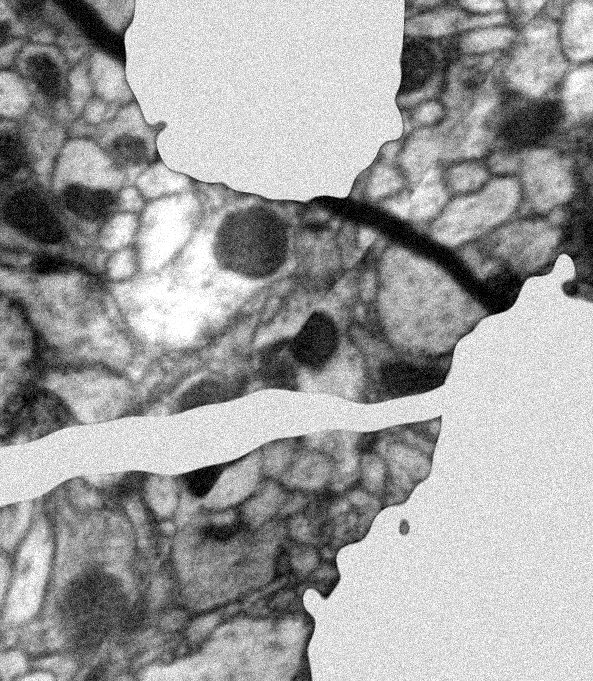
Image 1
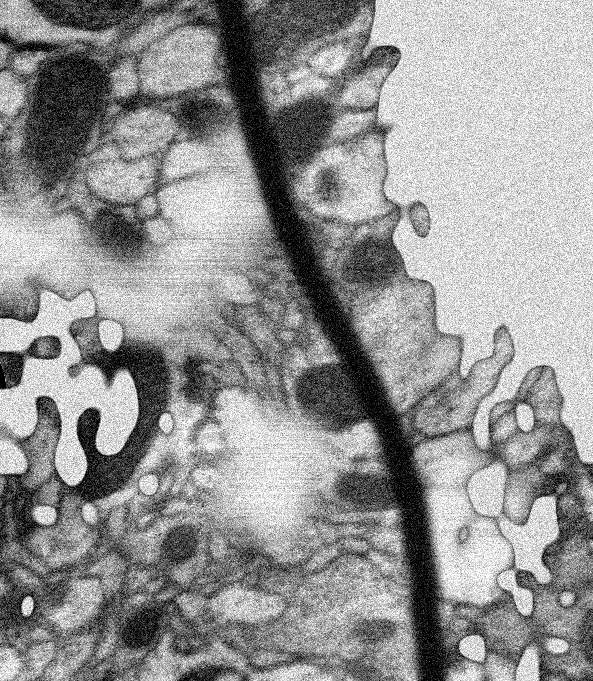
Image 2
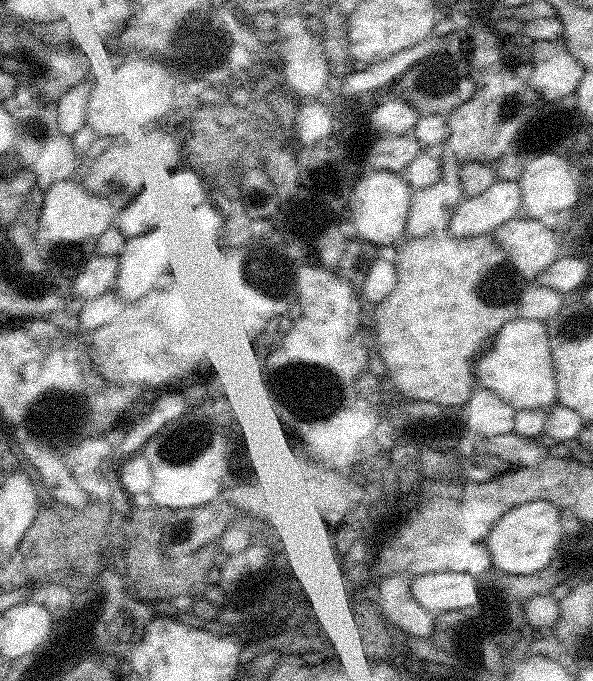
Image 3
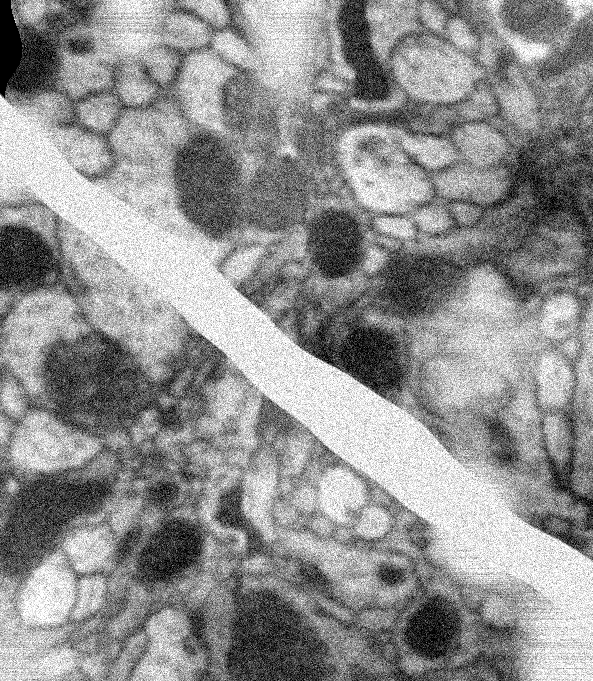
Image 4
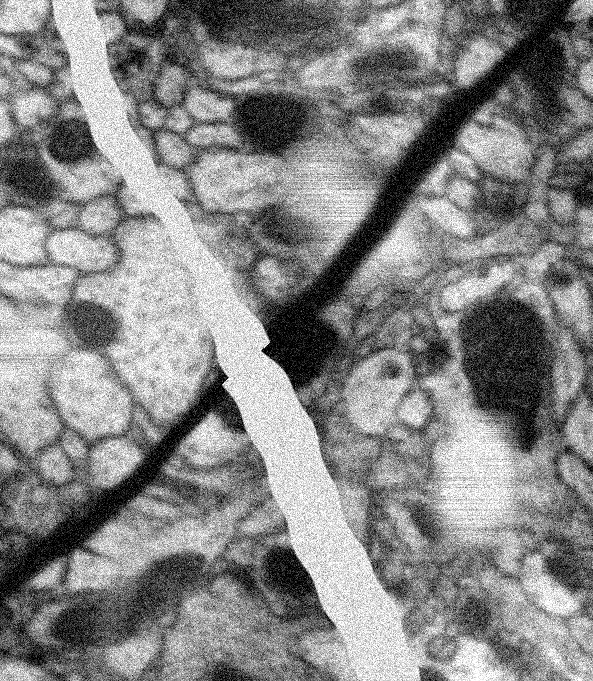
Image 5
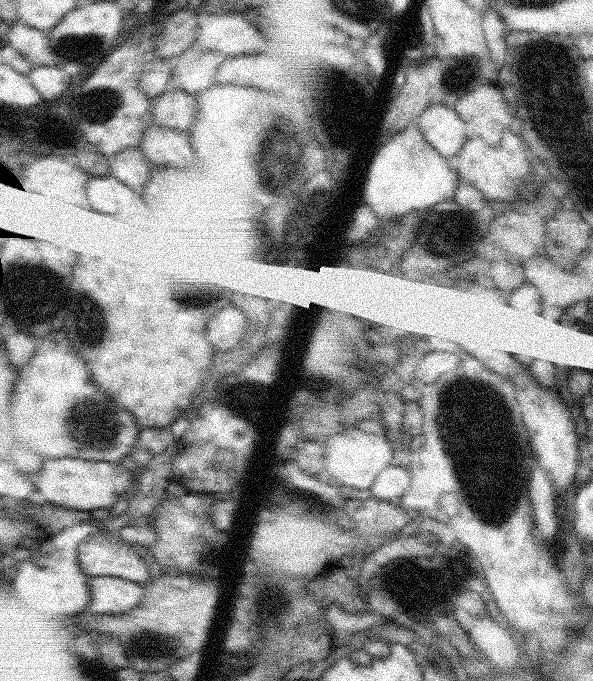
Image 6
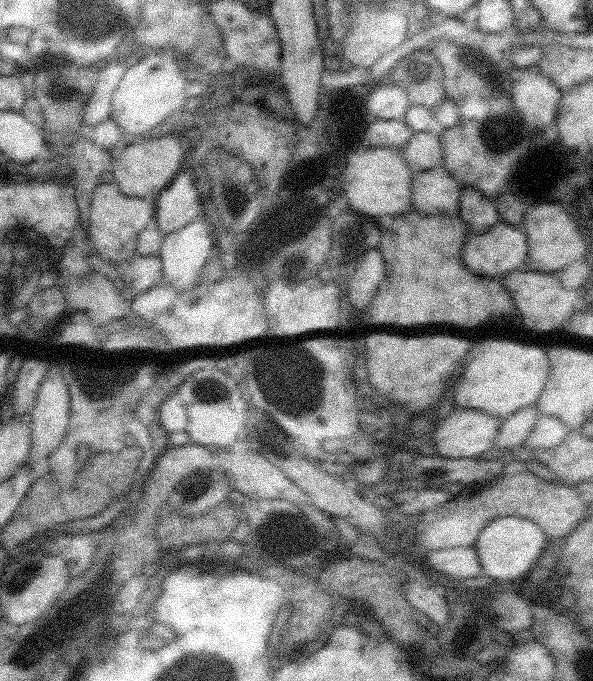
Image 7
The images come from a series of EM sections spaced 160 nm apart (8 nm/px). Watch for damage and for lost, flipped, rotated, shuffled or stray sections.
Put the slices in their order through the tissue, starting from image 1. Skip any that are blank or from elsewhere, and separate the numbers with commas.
1, 3, 7, 5, 2, 6, 4

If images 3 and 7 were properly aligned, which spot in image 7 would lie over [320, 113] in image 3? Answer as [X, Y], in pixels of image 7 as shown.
[317, 104]

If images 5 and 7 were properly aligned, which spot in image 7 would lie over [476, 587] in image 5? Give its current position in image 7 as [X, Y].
[123, 581]

